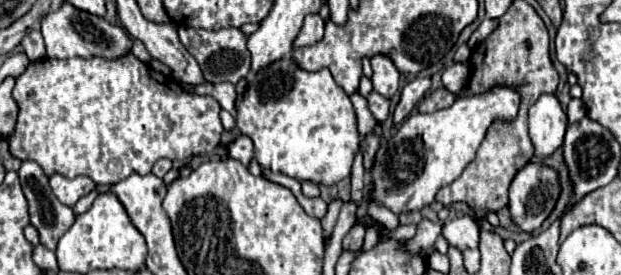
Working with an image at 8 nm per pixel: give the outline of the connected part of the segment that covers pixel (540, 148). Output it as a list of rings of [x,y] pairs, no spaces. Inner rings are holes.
[[[545,93],[529,109],[529,135],[537,157],[549,157],[565,137],[567,115],[555,93]]]

